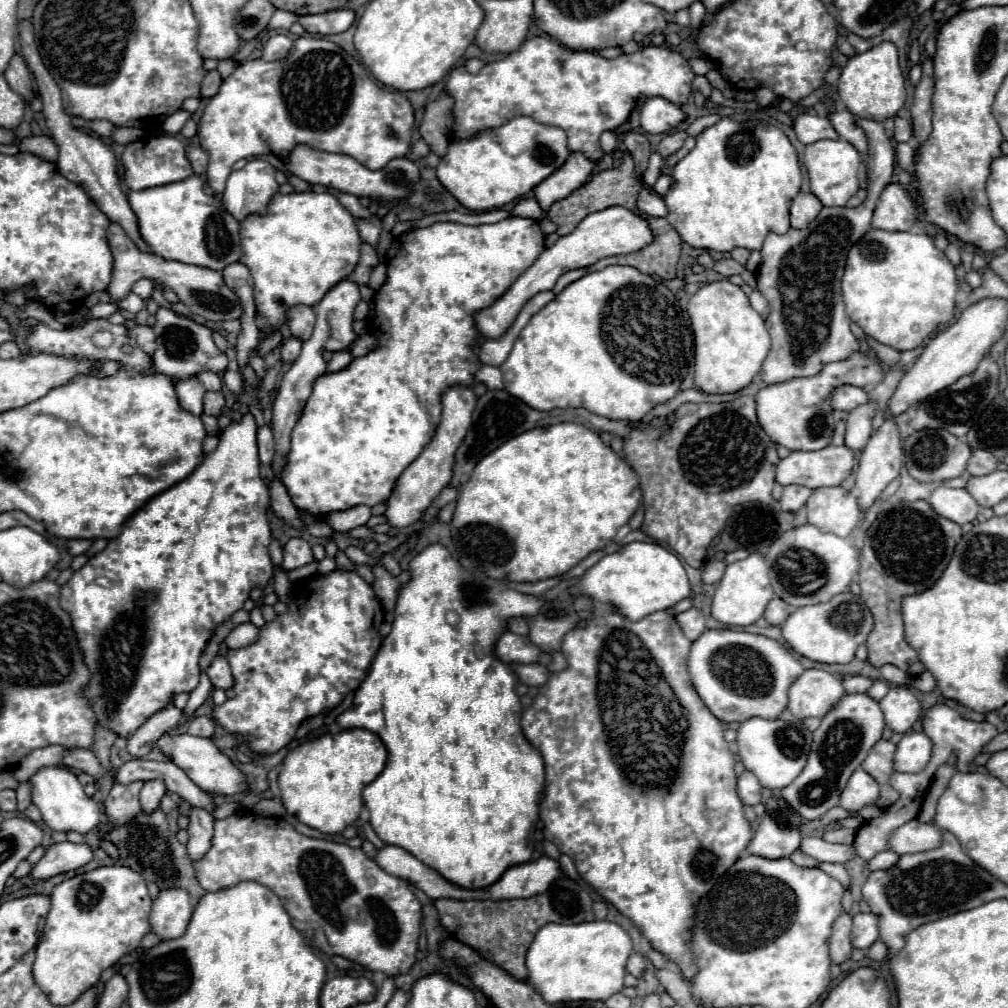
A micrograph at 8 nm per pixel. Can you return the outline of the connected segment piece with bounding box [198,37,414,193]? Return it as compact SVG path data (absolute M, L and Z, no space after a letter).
M298 37L294 41L294 47L292 51L288 53L288 57L284 57L282 61L262 61L262 59L254 59L254 61L246 61L246 63L240 63L234 73L222 81L220 85L220 91L210 99L210 103L206 105L204 109L204 115L200 119L200 129L198 129L198 137L200 137L200 145L208 151L210 155L210 163L208 163L208 183L210 187L216 191L216 193L222 193L224 187L226 187L226 179L232 171L232 165L238 161L238 159L246 159L246 157L262 157L262 155L276 155L276 157L286 157L298 143L306 143L314 149L320 149L320 151L330 151L330 153L342 153L342 155L350 155L354 157L358 163L362 163L364 167L368 169L382 169L388 161L396 159L396 157L406 157L408 151L410 151L410 137L412 137L412 129L414 129L414 109L410 105L410 101L398 93L398 91L384 91L382 87L378 87L368 71L350 55L346 53L342 47L338 47L336 43L332 41L326 41L326 39L318 39L318 37Z

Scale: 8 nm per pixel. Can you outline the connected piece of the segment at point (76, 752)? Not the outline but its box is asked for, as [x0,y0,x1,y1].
[64,749,106,779]

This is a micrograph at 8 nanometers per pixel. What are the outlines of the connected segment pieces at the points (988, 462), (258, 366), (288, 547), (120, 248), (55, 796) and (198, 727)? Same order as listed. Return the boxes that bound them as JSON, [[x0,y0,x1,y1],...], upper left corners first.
[[968,449,998,477],[249,349,266,380],[280,537,312,571],[108,223,242,321],[32,767,100,833],[188,717,214,737]]

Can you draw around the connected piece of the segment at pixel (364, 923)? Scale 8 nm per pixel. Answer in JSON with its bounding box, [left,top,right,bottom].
[194,813,422,977]

